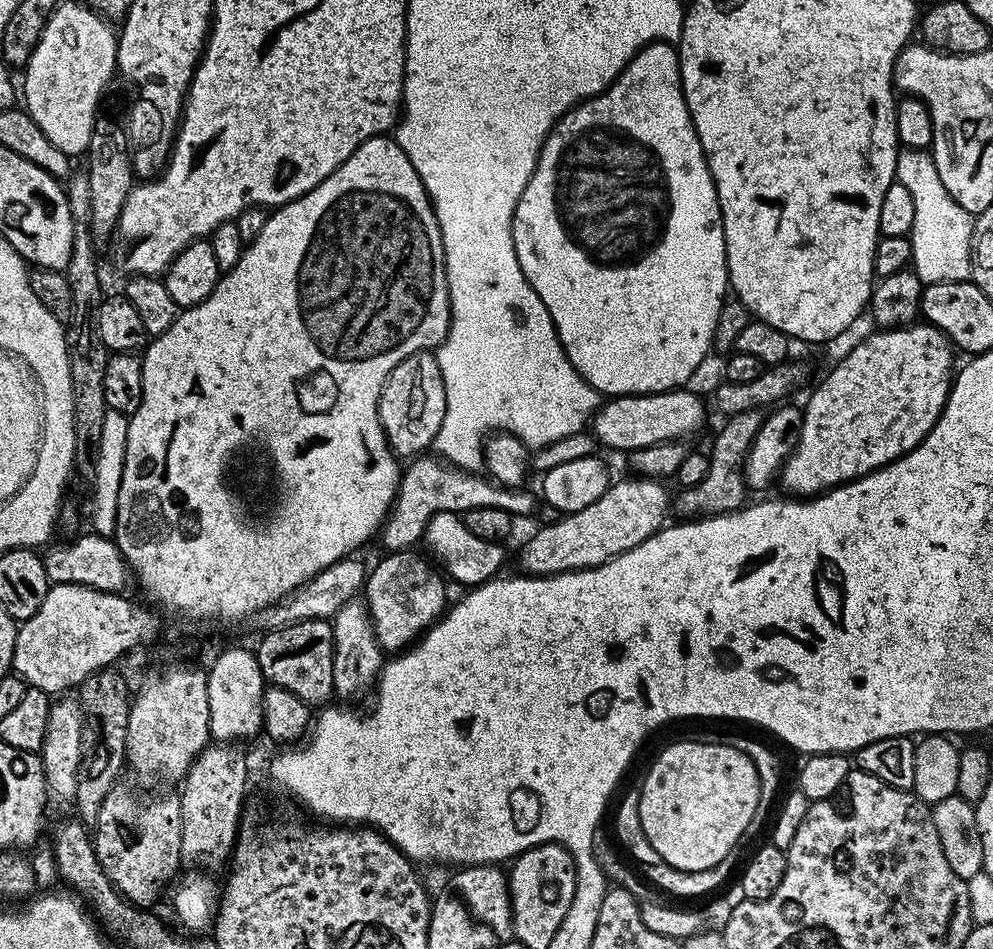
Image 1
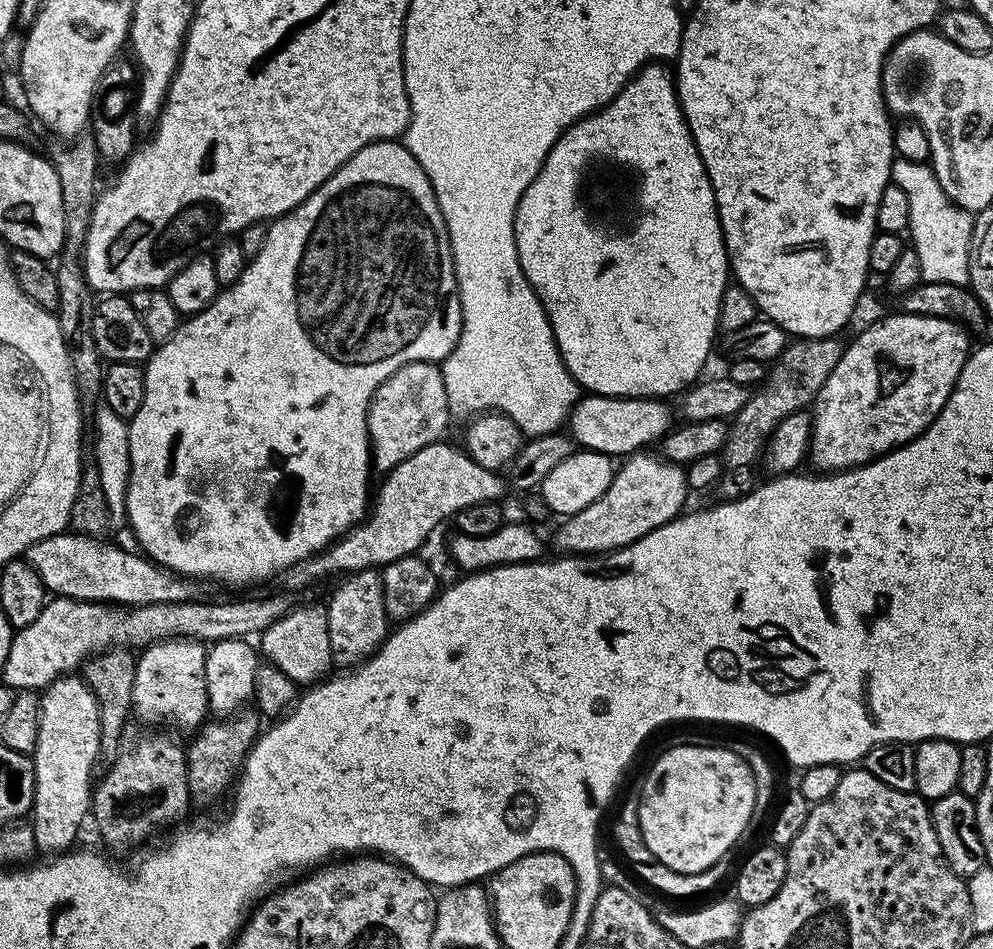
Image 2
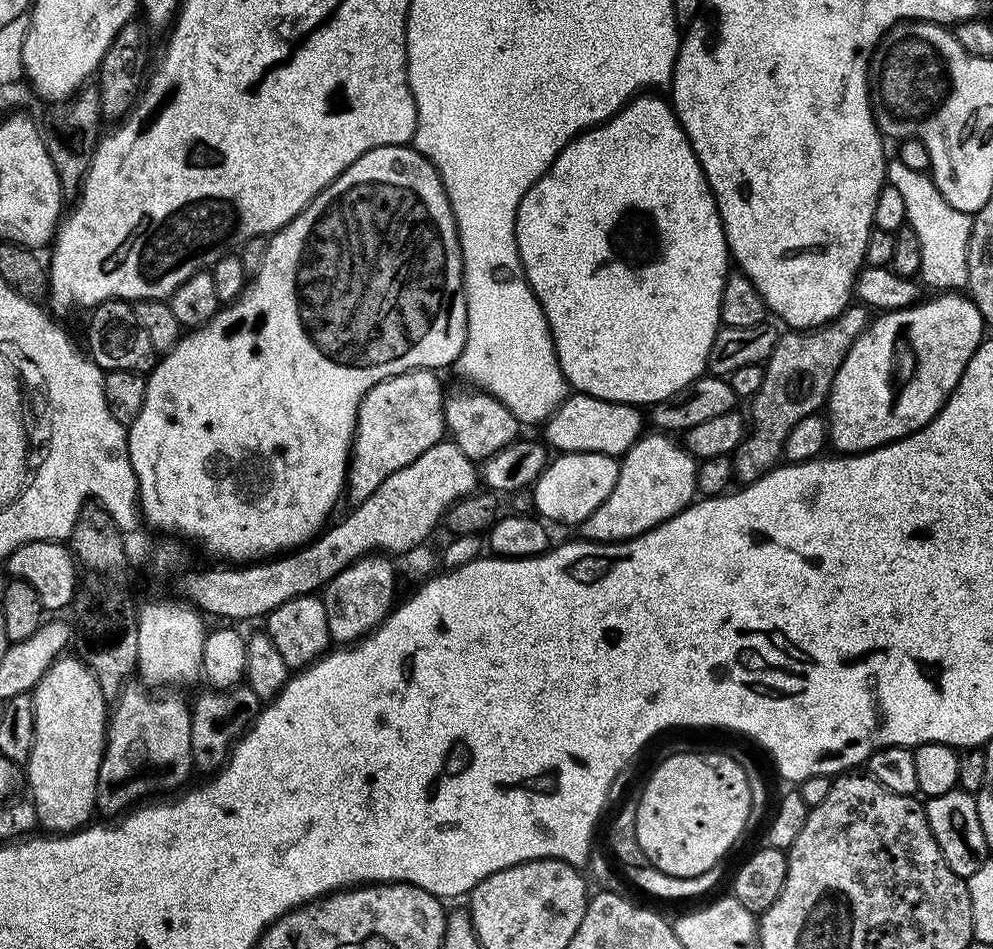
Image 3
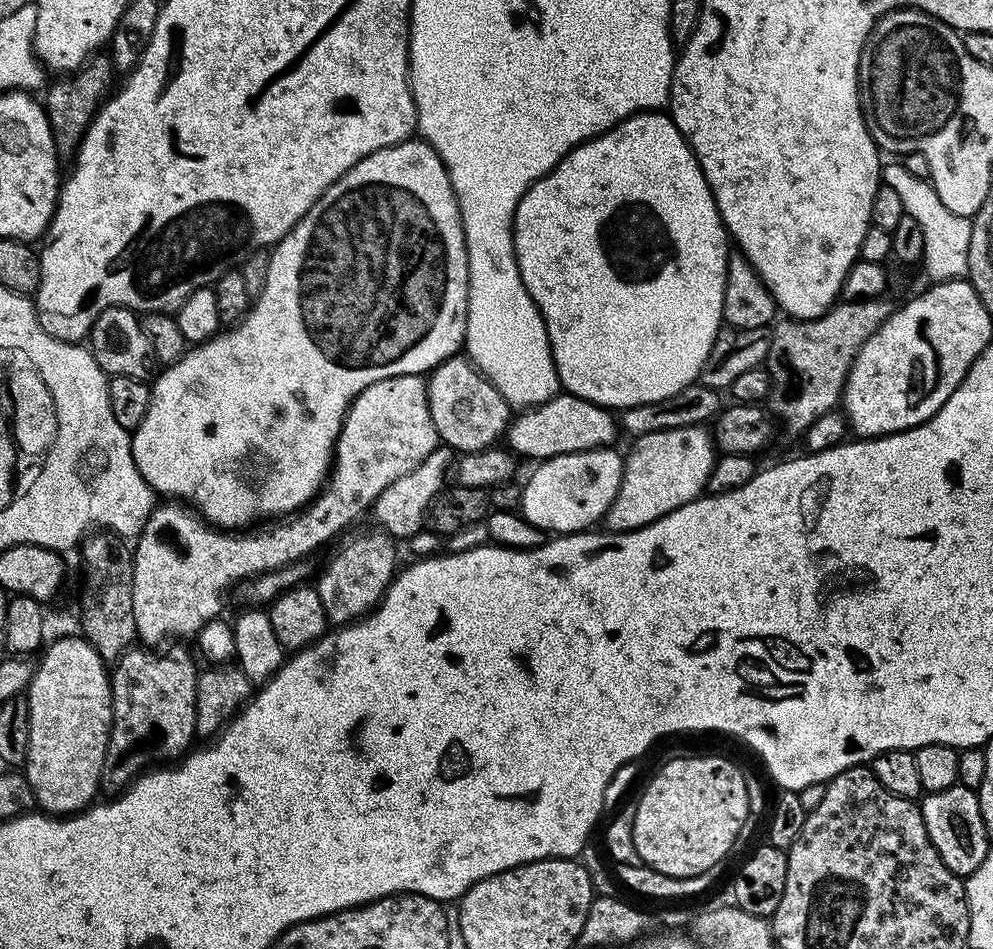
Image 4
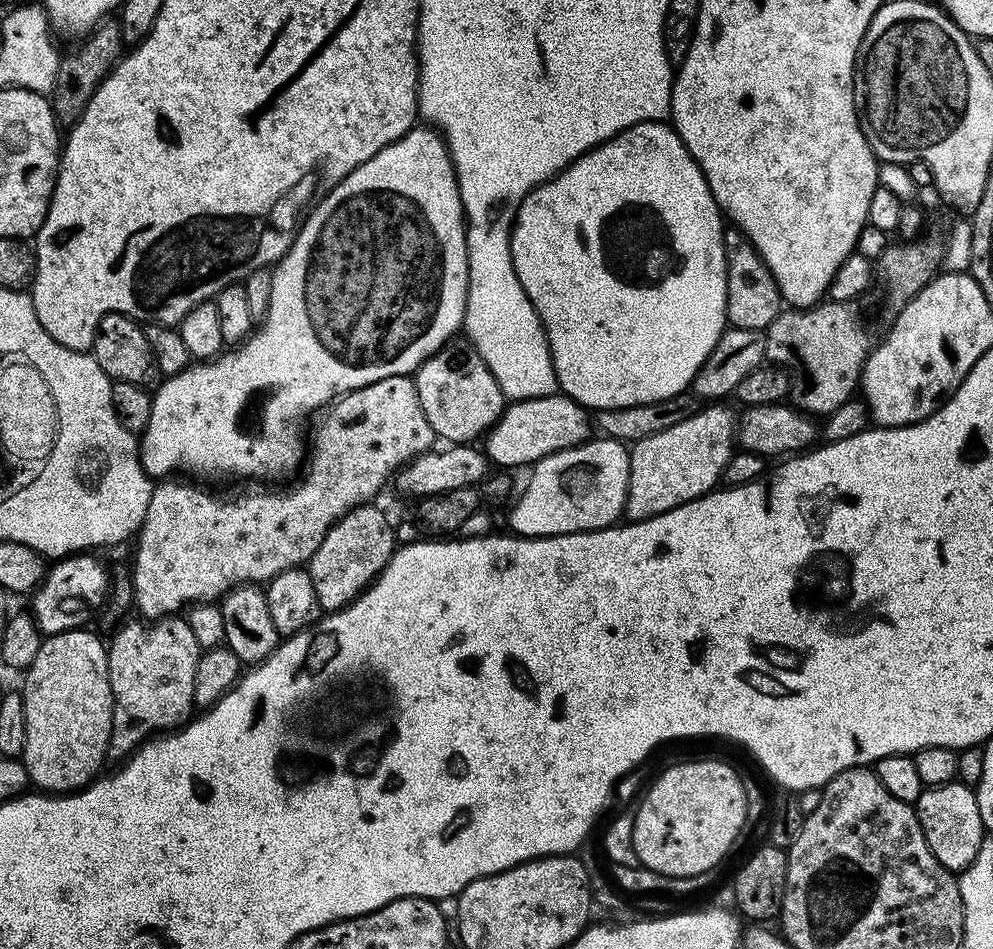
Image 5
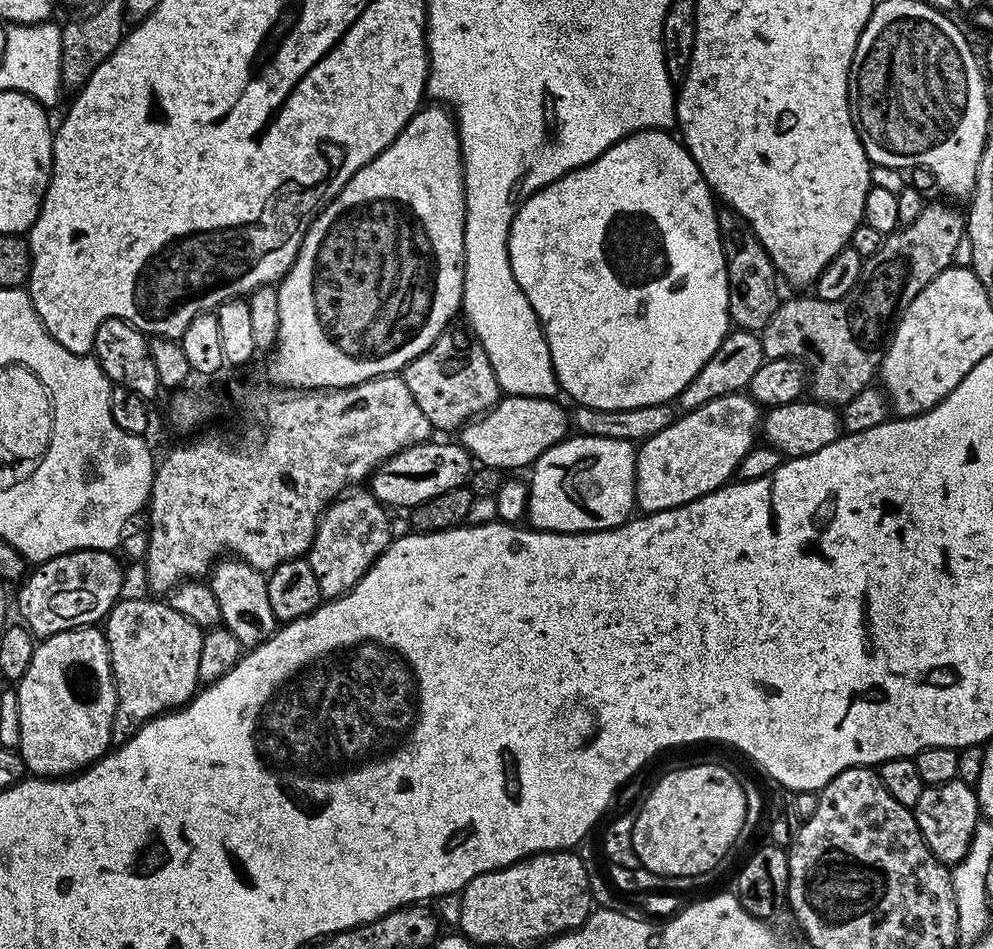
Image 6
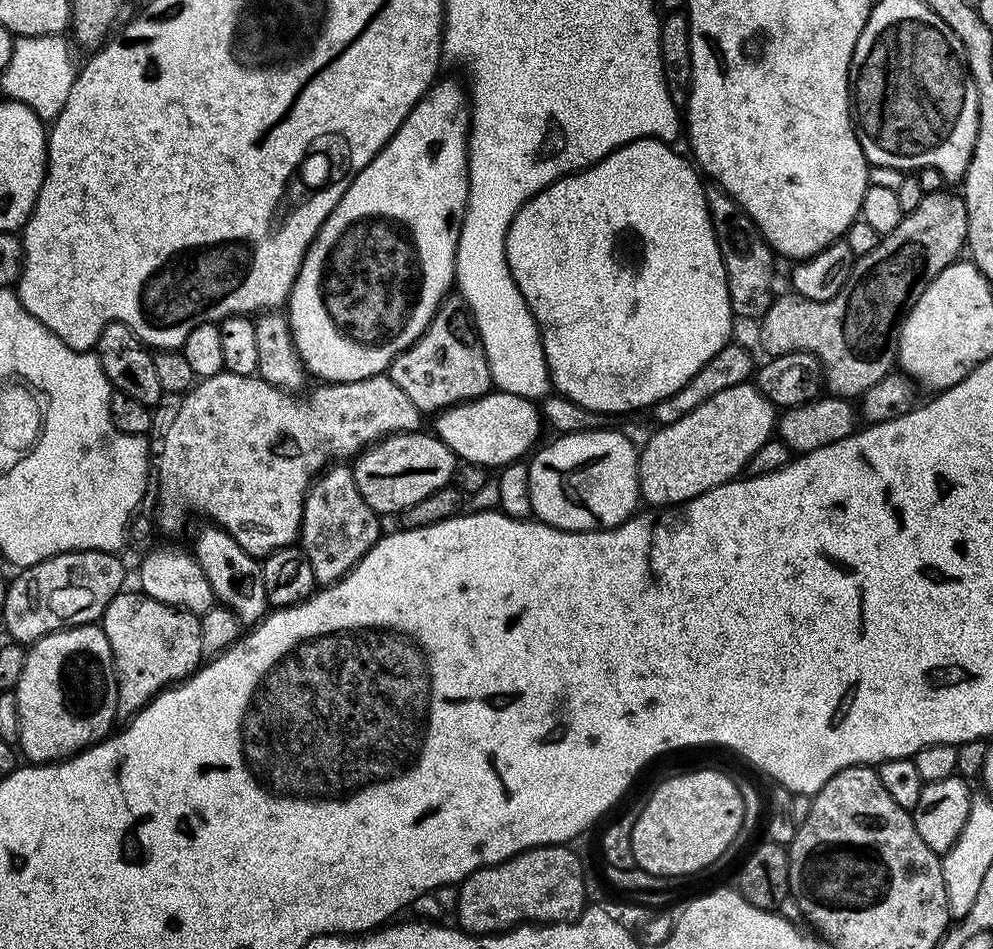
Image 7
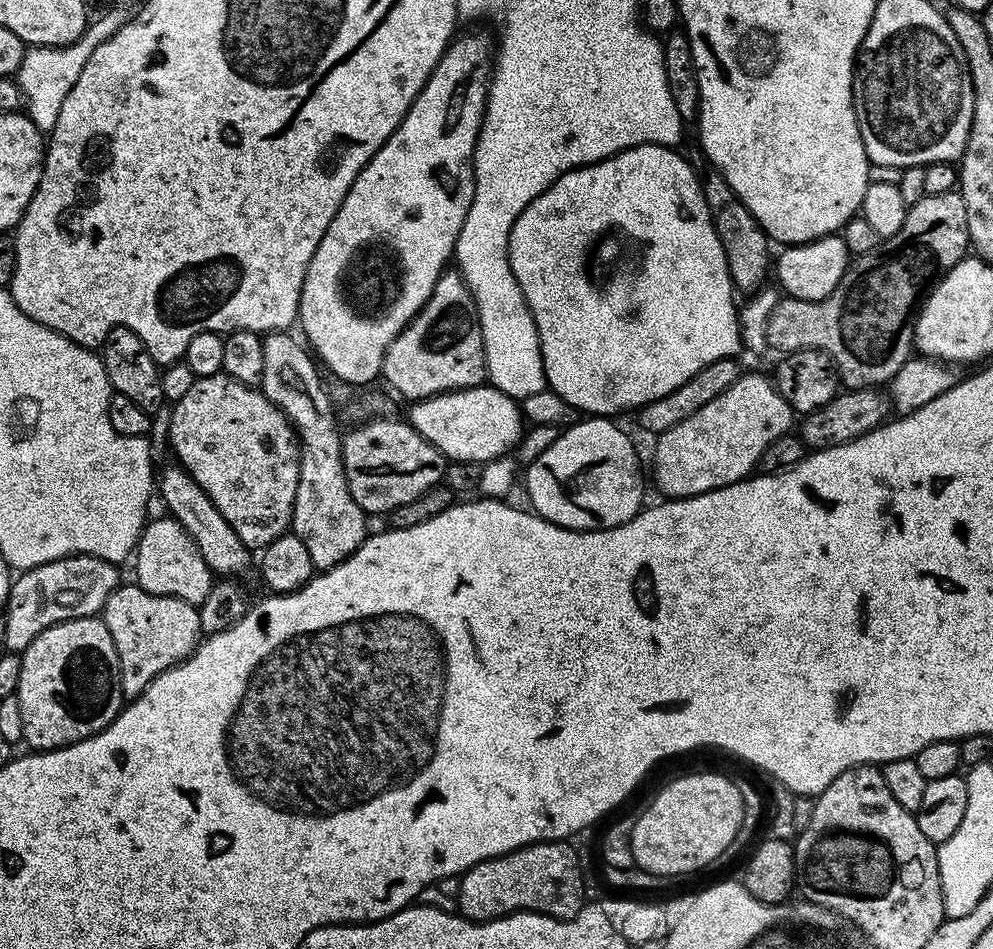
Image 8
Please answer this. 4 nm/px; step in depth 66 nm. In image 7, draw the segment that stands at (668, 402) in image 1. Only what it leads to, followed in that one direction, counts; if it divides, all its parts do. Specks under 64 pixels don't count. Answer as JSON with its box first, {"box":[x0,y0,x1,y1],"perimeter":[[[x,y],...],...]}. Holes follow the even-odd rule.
{"box":[435,390,542,470],"perimeter":[[[499,390],[488,392],[477,400],[467,400],[465,404],[456,404],[452,408],[443,409],[435,420],[435,436],[442,442],[446,442],[446,446],[450,446],[453,454],[465,464],[483,464],[489,470],[523,461],[537,447],[536,439],[540,436],[540,428],[542,429],[542,412],[533,401],[522,398],[518,394]]]}

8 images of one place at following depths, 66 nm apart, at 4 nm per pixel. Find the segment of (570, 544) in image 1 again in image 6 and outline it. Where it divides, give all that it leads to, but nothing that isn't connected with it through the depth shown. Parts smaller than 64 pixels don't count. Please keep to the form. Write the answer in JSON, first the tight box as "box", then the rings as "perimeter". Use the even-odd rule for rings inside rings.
{"box":[636,392,761,514],"perimeter":[[[739,392],[677,415],[666,430],[636,448],[636,508],[644,514],[665,512],[723,488],[757,443],[761,420],[761,409],[751,396]]]}

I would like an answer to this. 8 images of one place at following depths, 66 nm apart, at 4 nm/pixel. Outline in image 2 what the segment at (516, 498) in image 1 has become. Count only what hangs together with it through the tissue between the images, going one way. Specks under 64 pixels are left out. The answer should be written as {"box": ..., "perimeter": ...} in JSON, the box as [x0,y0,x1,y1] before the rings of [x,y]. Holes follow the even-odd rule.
{"box":[282,443,506,590],"perimeter":[[[444,443],[422,446],[422,450],[418,450],[418,454],[410,454],[406,462],[398,462],[398,466],[394,466],[392,471],[383,477],[384,485],[377,492],[375,489],[374,499],[364,519],[355,524],[349,532],[344,533],[339,540],[332,541],[323,552],[318,552],[285,570],[282,573],[283,587],[288,590],[301,590],[300,588],[308,588],[311,584],[338,572],[351,574],[367,568],[383,569],[384,565],[390,562],[398,562],[398,558],[419,553],[419,548],[427,542],[428,535],[443,520],[451,521],[459,512],[466,510],[466,506],[499,501],[499,496],[503,494],[504,488],[506,489],[505,477],[500,472],[491,472],[478,466],[478,462],[474,462],[474,458],[470,458],[463,447],[455,448],[452,444]]]}

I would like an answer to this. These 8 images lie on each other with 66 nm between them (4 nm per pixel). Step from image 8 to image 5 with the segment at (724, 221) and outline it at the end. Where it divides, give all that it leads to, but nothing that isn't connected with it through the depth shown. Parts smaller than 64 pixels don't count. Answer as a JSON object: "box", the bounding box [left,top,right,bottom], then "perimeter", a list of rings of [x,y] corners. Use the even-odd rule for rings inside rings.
{"box":[724,226,782,332],"perimeter":[[[735,226],[724,229],[724,253],[726,254],[726,320],[731,327],[742,330],[764,332],[778,318],[782,311],[782,297],[778,282],[774,282],[774,274],[770,274],[770,266],[758,254],[758,250],[748,239],[744,232]]]}

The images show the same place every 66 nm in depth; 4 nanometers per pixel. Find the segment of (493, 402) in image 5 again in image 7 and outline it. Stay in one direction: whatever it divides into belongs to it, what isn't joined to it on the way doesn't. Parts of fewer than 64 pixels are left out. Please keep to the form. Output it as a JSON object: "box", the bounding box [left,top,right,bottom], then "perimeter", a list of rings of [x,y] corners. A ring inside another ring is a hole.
{"box":[387,294,493,414],"perimeter":[[[449,294],[444,297],[428,329],[405,352],[399,352],[393,358],[387,375],[405,392],[406,398],[418,406],[421,414],[436,414],[493,391],[484,343],[480,340],[480,333],[476,330],[463,296]]]}

